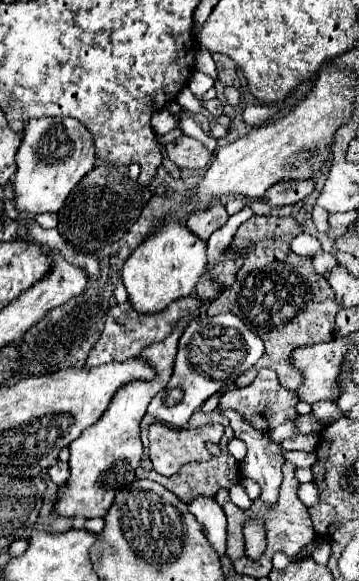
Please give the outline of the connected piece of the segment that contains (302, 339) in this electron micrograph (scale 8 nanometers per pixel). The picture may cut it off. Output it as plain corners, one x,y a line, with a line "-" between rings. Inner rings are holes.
252,216
238,228
232,240
236,248
248,248
248,256
236,274
236,282
208,306
206,314
214,316
218,312
232,312
242,322
246,322
266,346
260,362
256,362
252,370
236,380
238,388
248,386
256,378
258,370
268,366
278,372
280,384
286,390
294,390
302,376
290,364
292,350
318,342
330,342
334,338
334,318
340,306
334,300
334,290
328,280
314,272
312,258
298,256
290,250
290,242
300,232
302,226
294,218

